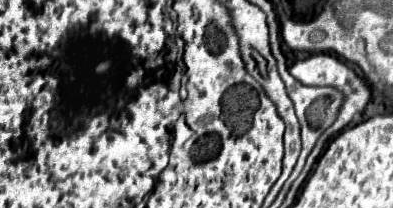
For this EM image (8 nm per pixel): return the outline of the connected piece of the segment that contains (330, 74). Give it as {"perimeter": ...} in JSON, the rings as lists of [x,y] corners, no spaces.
{"perimeter":[[[313,53],[313,55],[309,55],[309,57],[301,59],[301,61],[295,61],[295,63],[289,67],[289,73],[291,73],[297,81],[301,81],[303,85],[329,85],[329,87],[337,87],[337,89],[341,89],[341,91],[345,93],[345,103],[343,103],[343,107],[341,107],[341,111],[343,111],[345,115],[341,113],[341,117],[337,117],[337,121],[319,137],[317,145],[325,145],[333,135],[337,135],[343,127],[347,127],[347,125],[353,121],[353,117],[355,117],[357,113],[365,111],[367,103],[371,101],[371,89],[369,89],[369,85],[367,85],[349,65],[345,65],[343,61],[339,61],[337,55]]]}

